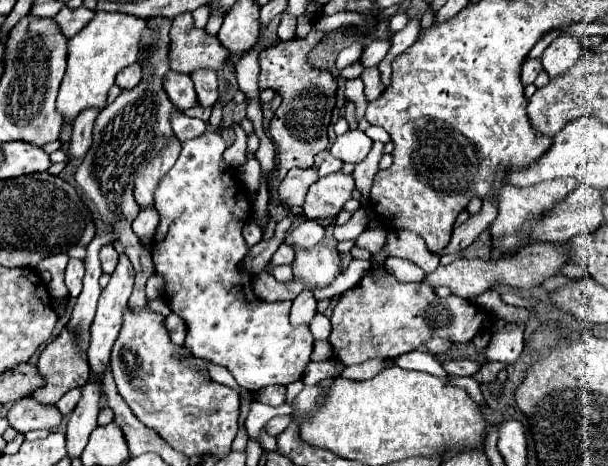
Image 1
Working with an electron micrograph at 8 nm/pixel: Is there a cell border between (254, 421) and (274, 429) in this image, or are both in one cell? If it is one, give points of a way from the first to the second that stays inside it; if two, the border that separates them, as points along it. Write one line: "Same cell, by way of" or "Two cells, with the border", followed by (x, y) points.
Two cells, with the border (264, 428), (264, 426), (271, 419), (273, 419), (273, 417), (280, 416), (282, 414), (291, 415)

